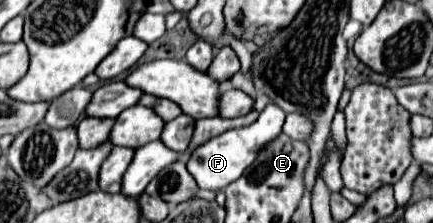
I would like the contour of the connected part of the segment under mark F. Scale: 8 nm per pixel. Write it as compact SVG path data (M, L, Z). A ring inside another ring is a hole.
M273 103L267 105L255 123L247 125L247 127L241 127L241 129L229 129L213 139L209 139L207 143L203 143L199 149L193 151L189 163L187 163L187 169L189 173L195 177L197 185L201 189L209 189L209 191L223 191L229 183L237 181L247 167L253 165L255 157L259 155L259 149L273 141L275 137L279 137L281 133L281 127L283 127L283 121L285 121L285 113L283 109L275 107Z

